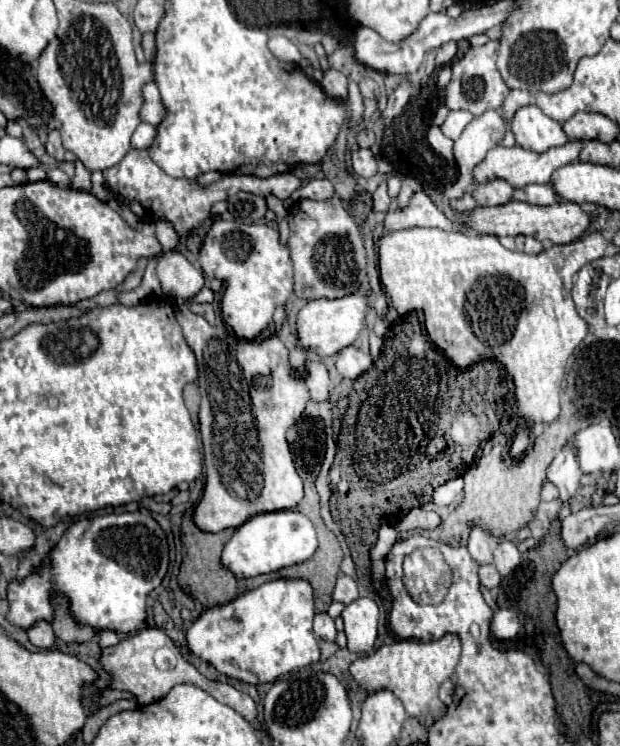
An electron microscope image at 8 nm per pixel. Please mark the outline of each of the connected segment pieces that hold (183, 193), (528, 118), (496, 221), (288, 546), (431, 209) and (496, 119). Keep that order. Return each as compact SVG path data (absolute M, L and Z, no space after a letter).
M129 150L121 162L117 162L115 166L107 168L103 172L107 188L115 194L115 198L119 202L123 202L125 206L129 206L139 218L143 220L167 220L169 224L173 224L173 228L177 230L179 236L187 236L191 230L195 230L199 224L203 224L209 218L209 210L211 204L217 200L225 200L231 194L237 192L251 192L255 196L277 196L279 200L289 198L299 186L301 180L297 176L293 176L291 172L285 174L277 174L273 178L257 178L257 176L237 176L237 174L225 174L221 182L209 184L209 186L197 186L195 180L179 180L173 178L169 174L165 174L157 164L153 164L153 160L149 160L149 152L147 150Z
M537 106L519 108L511 120L511 130L521 148L533 152L547 152L553 146L563 146L571 138L563 132L561 124L541 112Z
M509 202L501 208L475 208L471 214L465 214L467 226L479 234L493 236L533 236L537 240L551 240L553 244L567 244L581 238L589 226L589 214L585 214L573 202L559 202L553 206L531 206L525 202Z
M281 510L251 516L223 546L221 564L237 578L253 578L309 560L317 550L317 534L311 520L297 510Z
M425 192L413 194L407 210L391 210L385 216L387 230L405 230L415 226L453 230L453 222L431 202Z
M495 110L473 118L465 126L463 134L455 140L455 162L459 168L459 178L455 184L451 184L445 190L445 196L449 200L463 198L471 190L473 168L485 158L489 148L501 144L505 132L507 132L507 126Z

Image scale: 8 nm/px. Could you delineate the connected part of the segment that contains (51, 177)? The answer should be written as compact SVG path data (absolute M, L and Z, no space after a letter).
M59 168L49 170L49 172L47 172L47 180L49 180L51 184L59 186L59 188L73 188L73 186L71 186L71 178L69 178L63 170L59 170Z

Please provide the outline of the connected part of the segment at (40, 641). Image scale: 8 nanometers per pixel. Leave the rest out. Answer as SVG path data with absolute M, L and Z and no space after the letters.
M37 620L33 626L29 626L27 634L31 643L40 649L48 649L54 644L55 635L52 626L45 620Z

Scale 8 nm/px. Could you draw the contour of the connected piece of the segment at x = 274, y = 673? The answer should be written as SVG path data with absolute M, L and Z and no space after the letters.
M273 580L237 600L207 610L187 630L187 644L201 660L247 684L275 682L279 676L319 662L313 634L313 588L305 580Z

